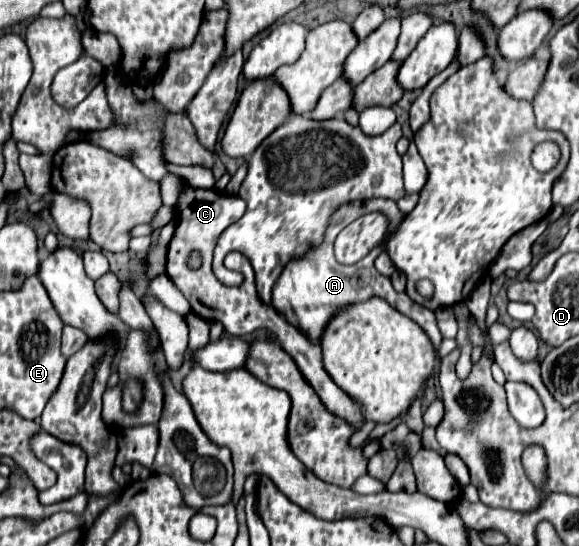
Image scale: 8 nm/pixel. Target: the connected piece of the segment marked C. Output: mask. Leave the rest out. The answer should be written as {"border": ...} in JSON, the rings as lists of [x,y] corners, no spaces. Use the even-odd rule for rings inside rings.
{"border":[[[181,184],[175,212],[177,212],[179,222],[177,222],[177,228],[175,228],[173,238],[169,242],[167,266],[165,268],[167,268],[169,280],[181,290],[181,294],[185,294],[187,302],[191,304],[193,314],[201,316],[207,322],[215,322],[215,320],[221,322],[225,332],[231,334],[231,336],[247,336],[247,334],[251,334],[257,328],[271,330],[277,336],[281,348],[293,360],[297,360],[299,370],[303,372],[307,382],[317,390],[317,394],[323,400],[323,404],[333,414],[337,414],[337,416],[345,418],[347,422],[351,422],[351,424],[361,428],[363,426],[363,418],[361,418],[363,412],[345,392],[341,392],[335,386],[333,378],[329,378],[329,374],[325,372],[323,362],[321,362],[321,348],[319,348],[319,344],[309,340],[309,336],[305,336],[305,332],[301,332],[295,326],[291,326],[283,314],[279,314],[277,310],[273,310],[271,304],[265,304],[259,298],[257,286],[255,286],[255,272],[251,268],[251,262],[245,262],[245,258],[243,258],[243,262],[229,262],[231,270],[239,270],[245,276],[243,284],[235,286],[235,288],[221,284],[215,278],[215,274],[211,272],[211,258],[213,258],[213,248],[217,244],[217,238],[229,224],[233,224],[235,220],[239,220],[245,214],[245,202],[239,196],[235,196],[235,194],[223,194],[221,192],[217,196],[215,190],[203,190],[203,188],[193,188],[189,184]],[[195,252],[201,256],[201,266],[199,268],[189,268],[187,266],[189,258]]]}

